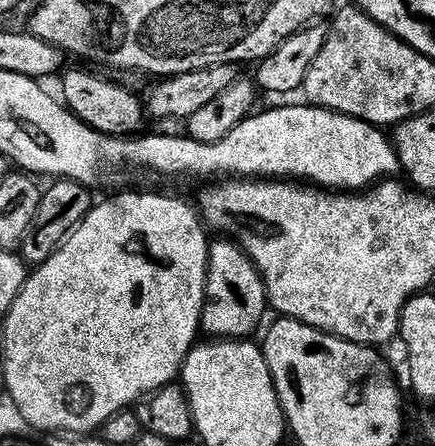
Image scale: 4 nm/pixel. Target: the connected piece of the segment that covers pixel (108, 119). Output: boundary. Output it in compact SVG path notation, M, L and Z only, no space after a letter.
M82 66L63 69L61 77L64 84L64 96L71 112L84 124L102 134L134 136L143 129L144 102L135 91L121 86L113 77L105 78L94 70L85 70Z

